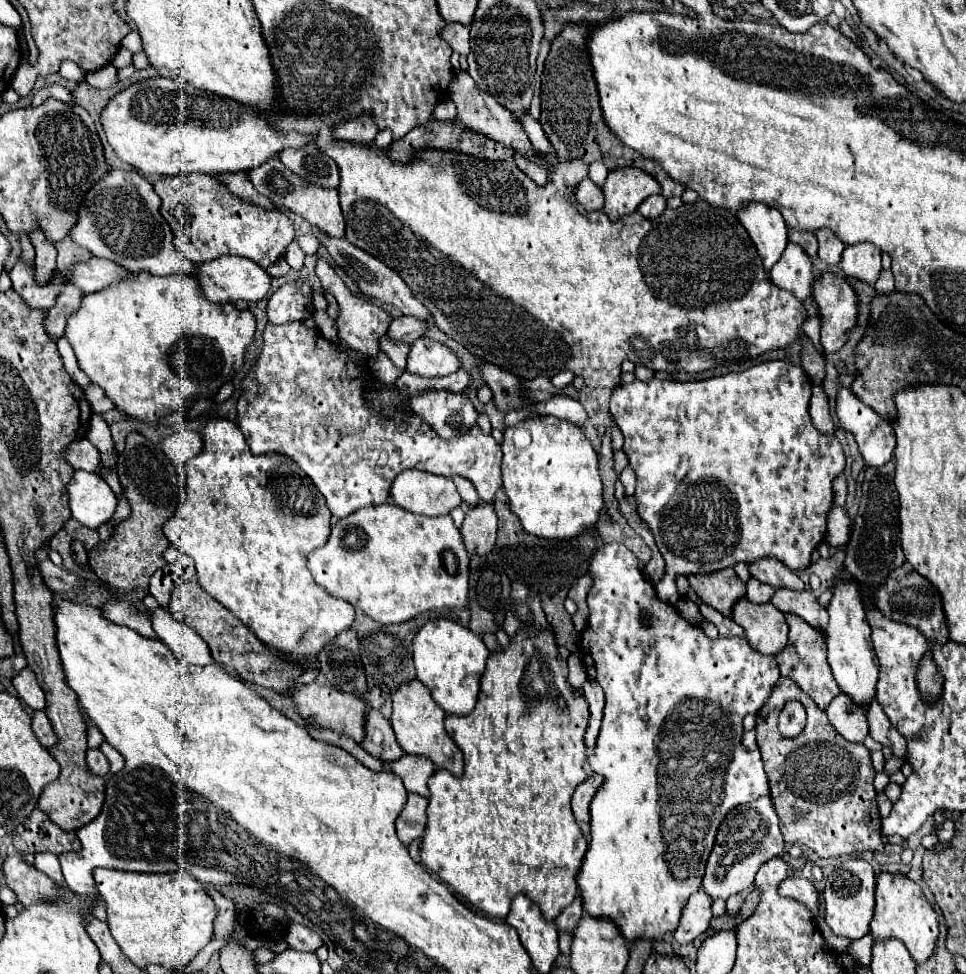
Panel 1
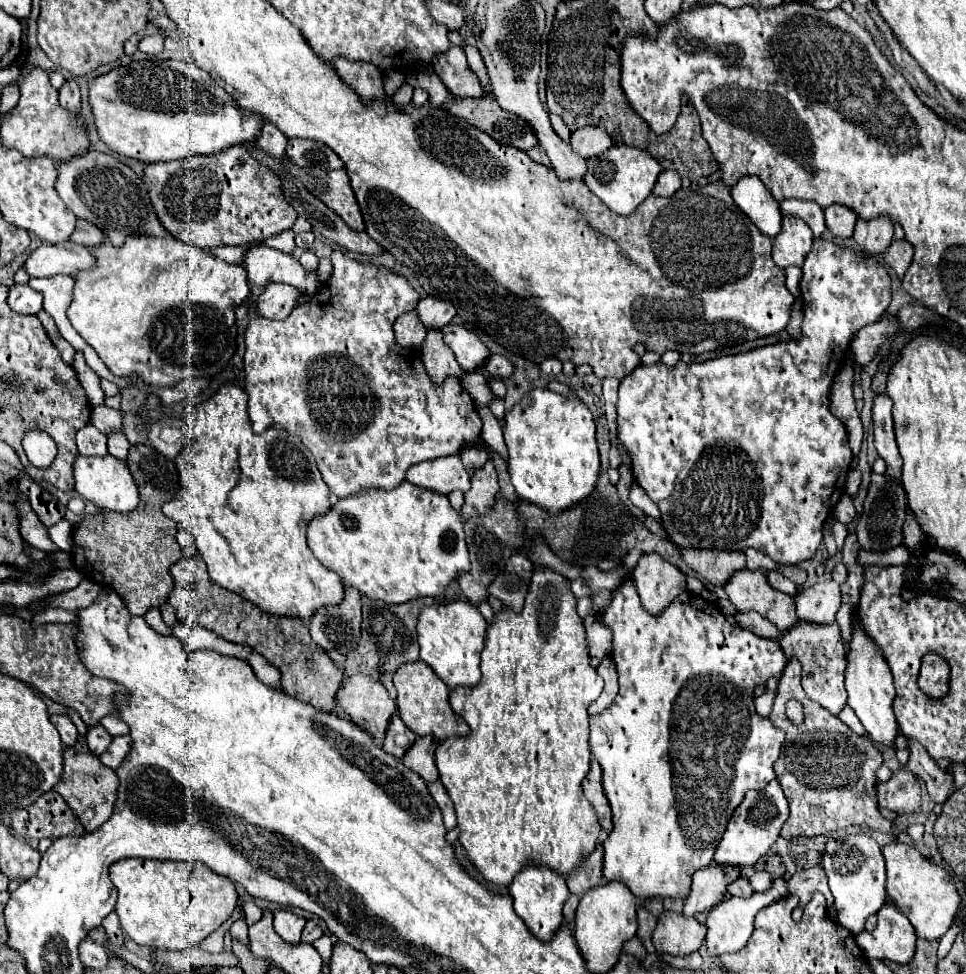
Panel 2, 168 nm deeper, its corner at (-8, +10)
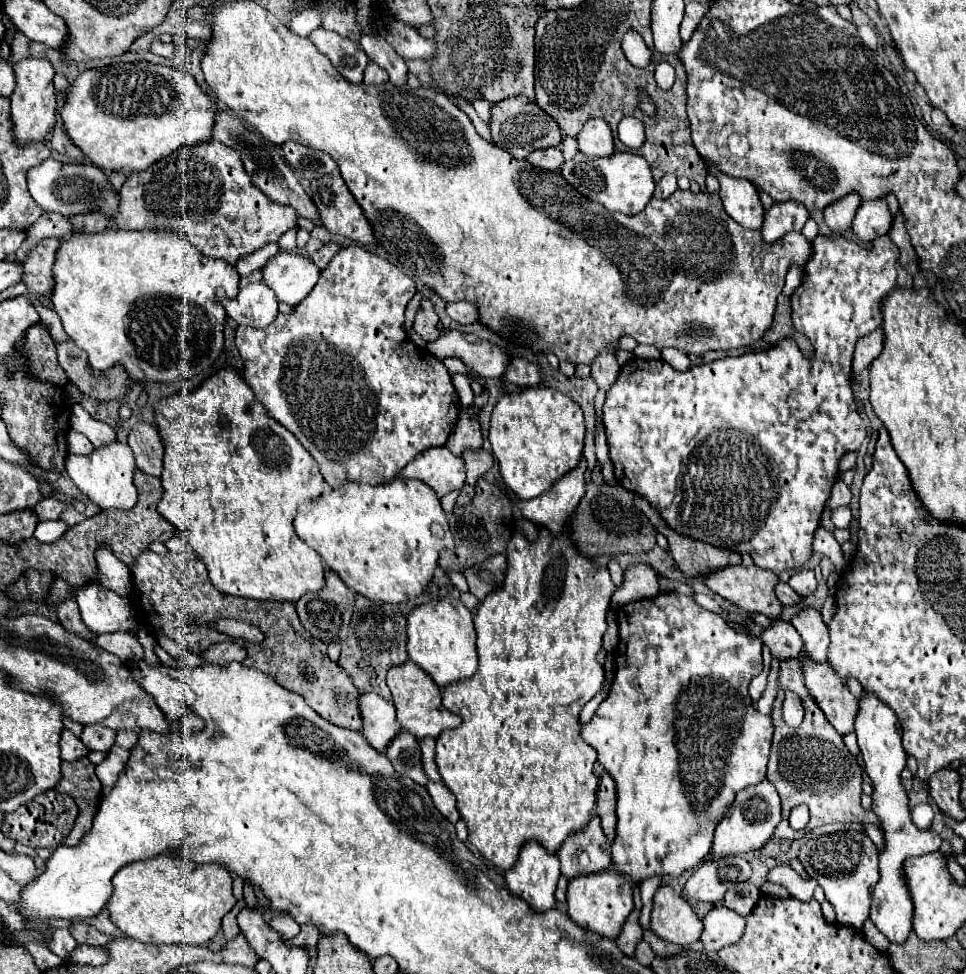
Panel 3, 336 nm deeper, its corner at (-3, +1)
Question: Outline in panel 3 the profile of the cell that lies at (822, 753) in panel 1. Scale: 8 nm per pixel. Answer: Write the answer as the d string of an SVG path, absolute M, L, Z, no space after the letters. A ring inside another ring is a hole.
M782 660L778 674L778 696L772 706L772 722L774 722L774 740L768 762L768 780L774 784L782 798L782 822L778 824L774 838L786 838L790 842L800 840L804 834L820 828L824 824L872 824L880 828L880 820L874 812L868 812L860 806L862 798L862 766L856 756L850 754L842 736L830 726L822 710L818 710L814 698L806 694L802 686L802 664L800 660ZM792 690L800 696L802 706L806 710L804 722L798 728L788 728L782 720L782 702L784 692ZM806 804L810 808L810 822L804 832L796 832L788 824L788 814L794 806Z

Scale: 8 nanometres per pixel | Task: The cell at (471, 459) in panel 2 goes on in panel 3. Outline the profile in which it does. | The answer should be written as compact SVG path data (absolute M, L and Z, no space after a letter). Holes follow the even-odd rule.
M462 410L462 418L454 428L454 434L450 434L450 442L446 442L446 446L456 456L462 456L462 452L470 448L482 448L482 434L478 420L470 418L466 410Z

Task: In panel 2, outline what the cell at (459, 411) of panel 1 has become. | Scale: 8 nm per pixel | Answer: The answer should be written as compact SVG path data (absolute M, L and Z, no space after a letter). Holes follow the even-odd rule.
M427 329L427 337L421 345L421 351L423 351L425 369L433 381L441 383L443 377L447 375L461 379L463 369L455 361L455 355L451 353L451 349L447 349L441 329Z

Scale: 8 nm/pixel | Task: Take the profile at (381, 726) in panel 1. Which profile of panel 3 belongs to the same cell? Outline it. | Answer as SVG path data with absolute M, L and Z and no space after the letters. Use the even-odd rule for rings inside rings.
M398 732L396 738L390 742L388 750L386 750L388 760L392 762L394 770L402 776L412 778L414 782L426 786L428 778L420 766L420 748L418 748L418 740L408 734L408 732Z

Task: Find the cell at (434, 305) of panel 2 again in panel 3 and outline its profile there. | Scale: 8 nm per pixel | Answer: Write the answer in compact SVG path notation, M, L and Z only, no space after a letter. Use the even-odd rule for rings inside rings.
M452 302L452 304L448 304L446 314L458 324L474 324L476 322L476 310L468 302Z

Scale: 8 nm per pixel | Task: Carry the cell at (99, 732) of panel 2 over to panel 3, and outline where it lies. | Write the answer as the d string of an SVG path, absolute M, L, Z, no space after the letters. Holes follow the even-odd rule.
M86 724L80 740L90 752L108 752L110 746L114 744L114 736L116 736L116 732L106 726Z

